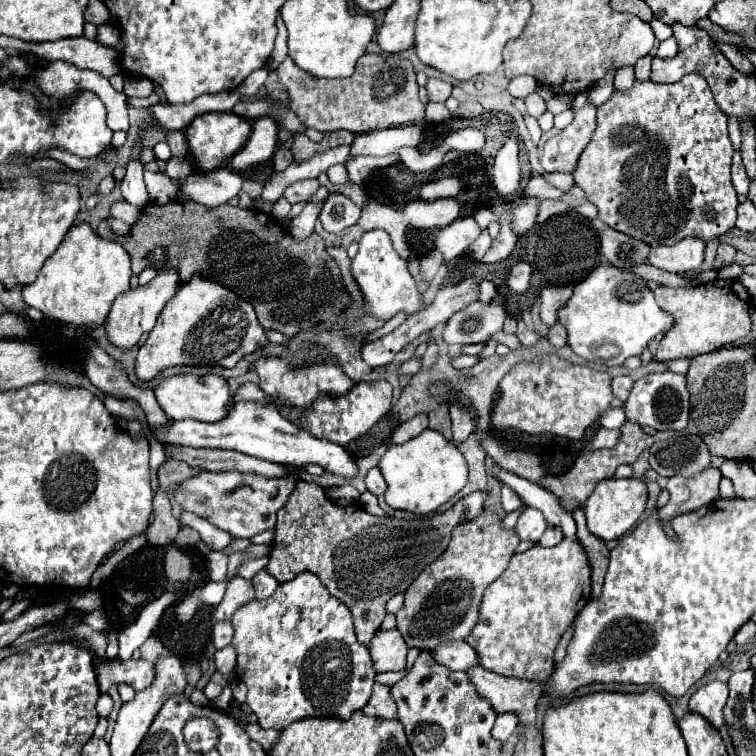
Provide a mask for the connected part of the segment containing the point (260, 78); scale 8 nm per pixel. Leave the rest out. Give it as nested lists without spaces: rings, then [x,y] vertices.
[[[259,68],[259,70],[255,70],[255,72],[251,72],[247,78],[245,78],[245,82],[237,88],[241,94],[247,94],[247,96],[253,96],[263,84],[265,84],[265,80],[267,80],[267,76],[269,76],[269,70],[267,68]]]

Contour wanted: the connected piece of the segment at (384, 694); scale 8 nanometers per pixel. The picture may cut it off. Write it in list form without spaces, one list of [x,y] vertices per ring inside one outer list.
[[[383,684],[373,686],[373,694],[369,702],[363,708],[365,714],[369,716],[381,716],[381,718],[395,718],[397,716],[397,704],[393,702],[389,688]]]

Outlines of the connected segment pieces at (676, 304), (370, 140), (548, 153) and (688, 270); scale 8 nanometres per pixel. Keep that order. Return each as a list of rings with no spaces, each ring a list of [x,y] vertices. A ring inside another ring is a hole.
[[[715,280],[695,288],[659,286],[655,288],[655,300],[675,318],[671,334],[667,334],[657,348],[659,362],[707,354],[741,340],[751,332],[751,296],[741,280]]]
[[[401,126],[389,130],[377,130],[371,134],[357,134],[353,140],[353,148],[349,152],[349,160],[357,156],[387,156],[397,152],[401,146],[417,146],[421,140],[419,126]]]
[[[587,100],[583,108],[571,108],[573,122],[553,140],[545,142],[541,164],[547,172],[573,172],[575,162],[595,130],[597,106]]]
[[[683,238],[671,246],[657,246],[651,250],[647,264],[655,268],[675,272],[675,274],[693,274],[703,264],[705,242],[699,238]]]

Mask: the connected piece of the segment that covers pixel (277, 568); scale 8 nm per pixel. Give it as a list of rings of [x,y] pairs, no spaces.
[[[299,480],[293,492],[277,512],[267,572],[279,582],[287,582],[305,570],[319,576],[325,588],[351,610],[357,640],[365,646],[379,630],[389,598],[407,590],[419,576],[419,570],[443,554],[451,540],[453,526],[475,518],[485,508],[485,492],[471,492],[457,500],[447,512],[433,518],[397,520],[371,516],[359,504],[339,506],[313,482]]]

